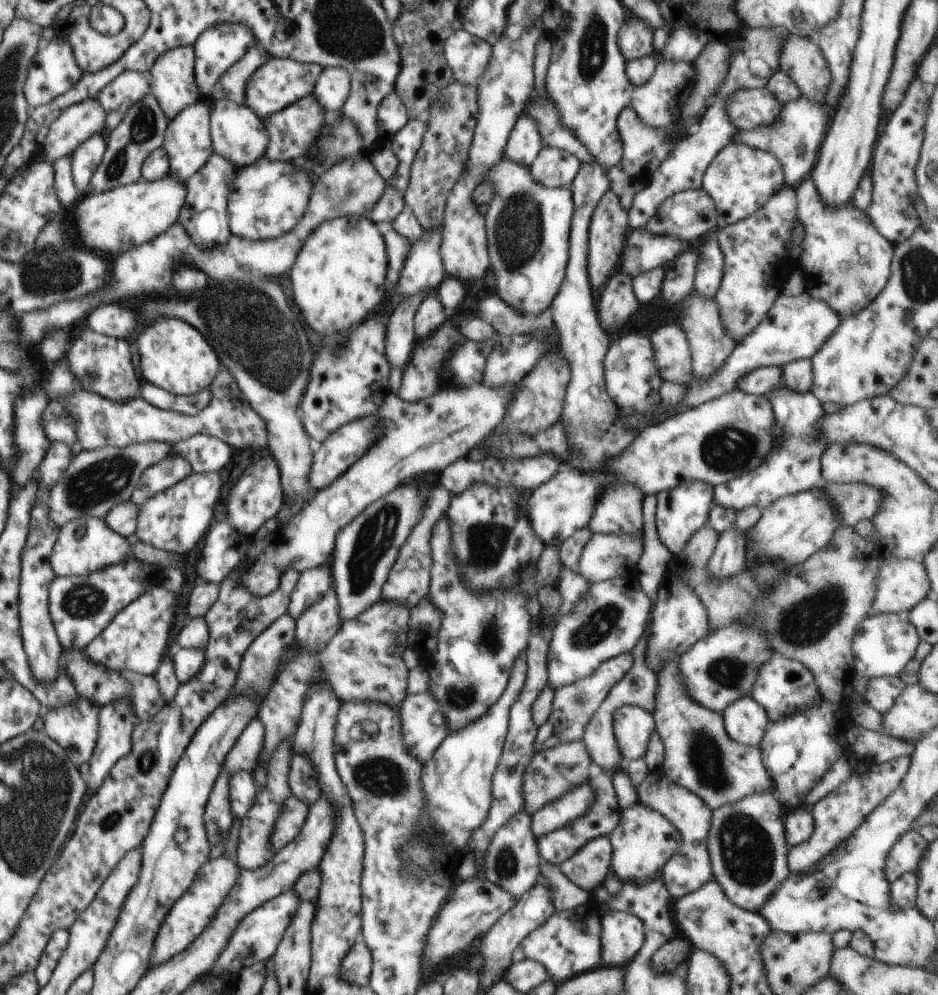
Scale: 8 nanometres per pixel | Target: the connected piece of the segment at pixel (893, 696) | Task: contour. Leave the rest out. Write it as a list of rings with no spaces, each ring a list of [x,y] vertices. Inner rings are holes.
[[[900,677],[872,679],[865,690],[865,702],[883,715],[890,710],[905,686],[905,682]]]

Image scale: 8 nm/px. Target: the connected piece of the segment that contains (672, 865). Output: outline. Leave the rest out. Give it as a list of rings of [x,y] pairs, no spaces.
[[[649,771],[637,788],[637,795],[638,802],[662,814],[681,834],[681,846],[668,859],[660,874],[666,890],[674,900],[710,882],[713,870],[707,842],[713,810],[699,796],[672,782],[663,771]]]

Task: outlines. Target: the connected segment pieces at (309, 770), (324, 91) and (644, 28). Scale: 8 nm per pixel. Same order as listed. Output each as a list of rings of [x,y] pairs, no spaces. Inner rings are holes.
[[[294,753],[289,770],[291,794],[310,806],[321,797],[316,773],[311,762],[304,756]]]
[[[323,67],[313,94],[326,112],[334,114],[335,110],[342,110],[350,91],[351,76],[347,70],[340,67]]]
[[[629,16],[617,32],[617,45],[626,62],[652,55],[654,29],[637,16]]]

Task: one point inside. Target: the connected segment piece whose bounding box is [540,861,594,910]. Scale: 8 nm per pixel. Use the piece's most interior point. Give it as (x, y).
(567, 895)

